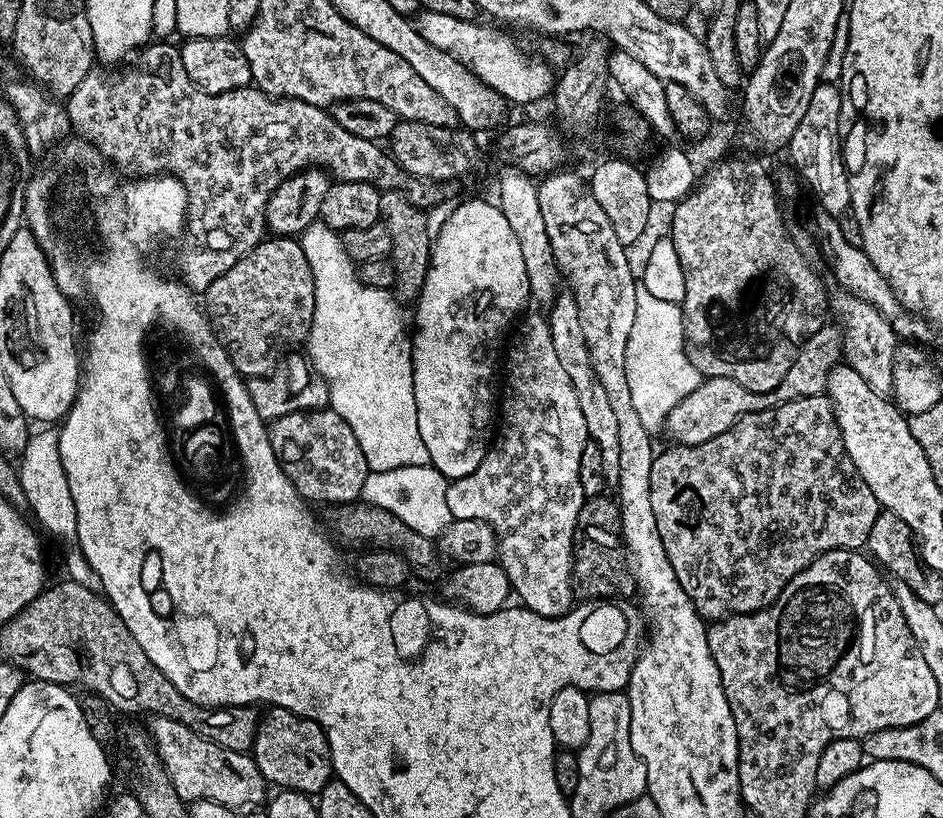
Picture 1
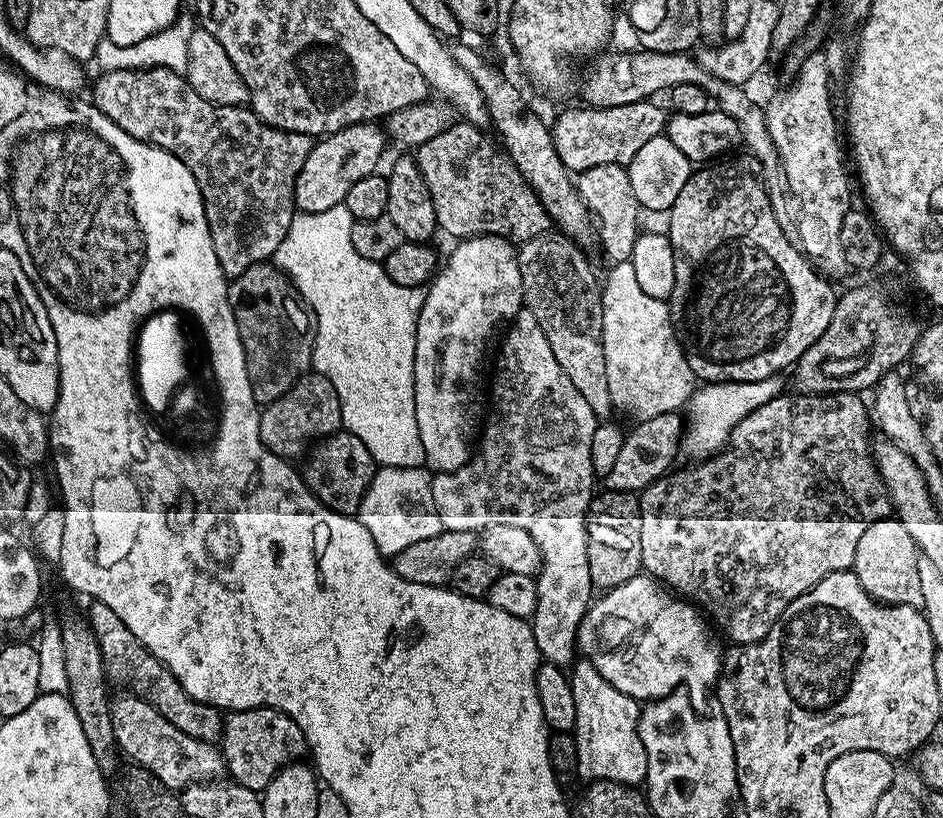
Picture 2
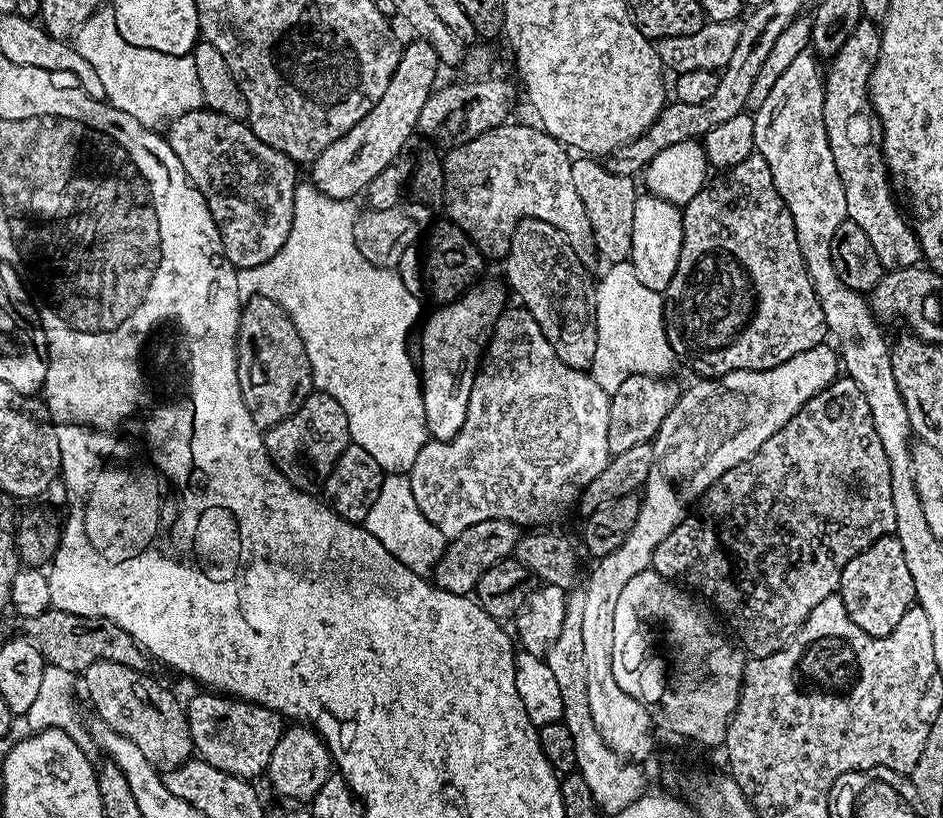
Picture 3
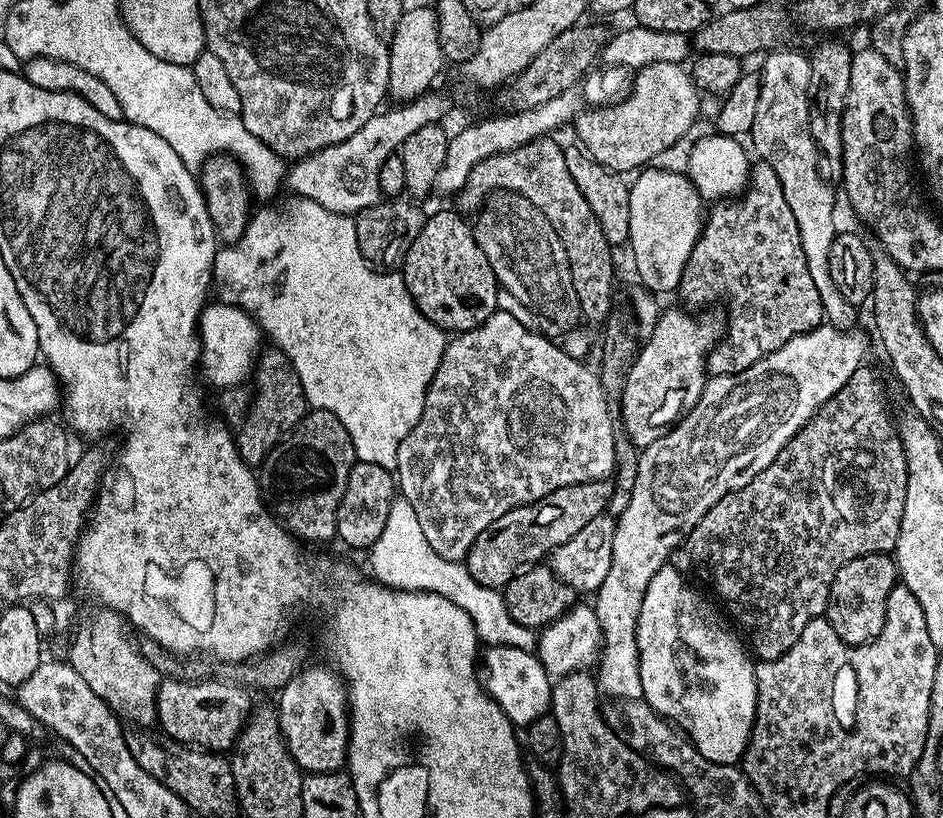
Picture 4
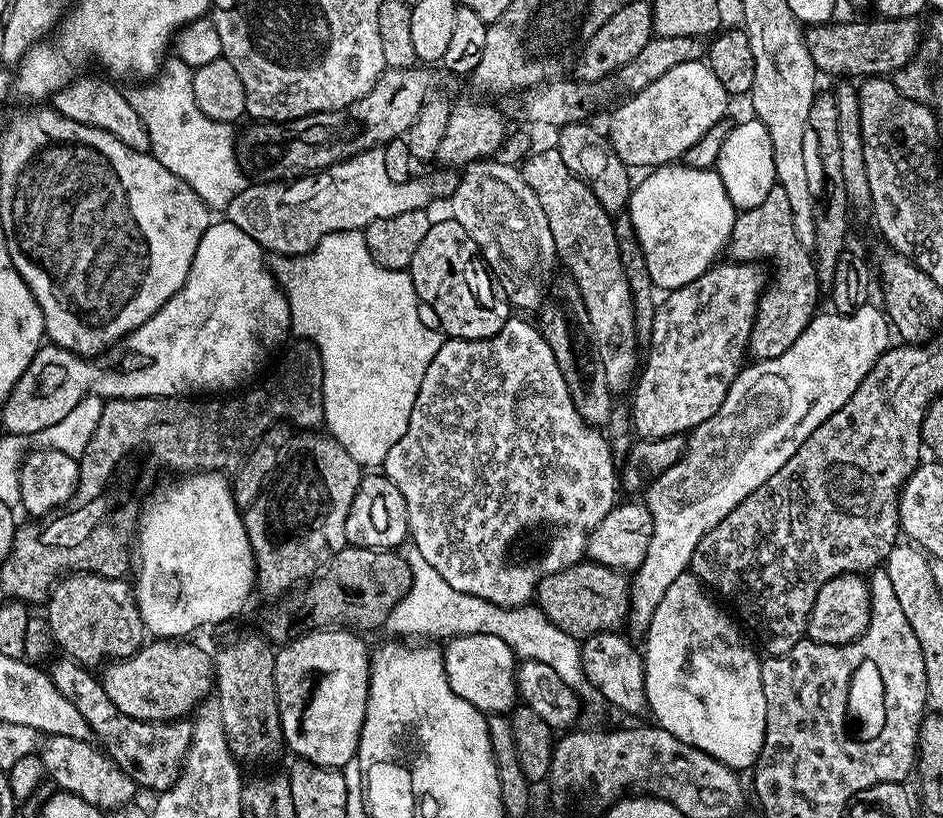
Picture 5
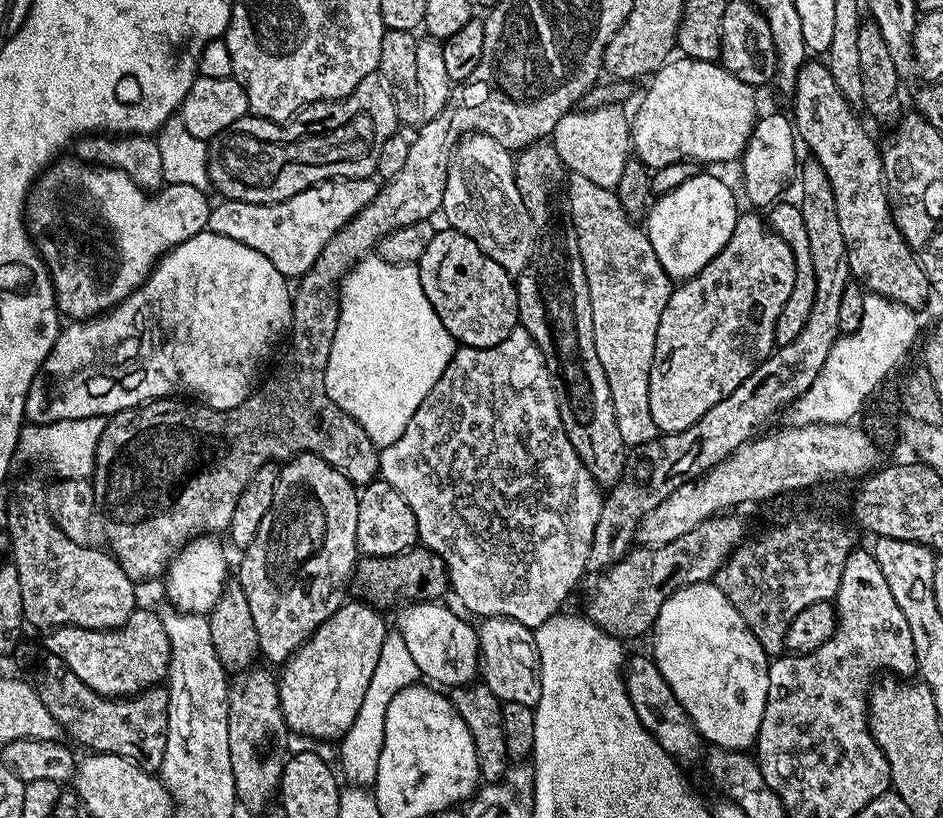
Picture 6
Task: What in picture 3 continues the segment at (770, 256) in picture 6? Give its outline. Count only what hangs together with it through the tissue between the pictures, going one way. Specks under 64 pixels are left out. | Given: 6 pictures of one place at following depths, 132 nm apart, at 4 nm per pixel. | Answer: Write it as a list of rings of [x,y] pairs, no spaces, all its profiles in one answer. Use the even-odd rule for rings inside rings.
[[[631,376],[610,394],[610,424],[606,426],[606,442],[612,456],[655,440],[666,414],[670,414],[680,398],[681,389],[676,388],[674,381],[662,376]]]

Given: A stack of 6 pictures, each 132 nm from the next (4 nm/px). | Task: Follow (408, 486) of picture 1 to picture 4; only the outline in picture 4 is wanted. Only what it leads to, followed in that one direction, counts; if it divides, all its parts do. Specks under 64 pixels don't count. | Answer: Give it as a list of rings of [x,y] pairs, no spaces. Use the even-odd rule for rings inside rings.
[[[397,498],[392,501],[390,515],[386,518],[386,526],[382,530],[382,534],[378,534],[378,540],[372,544],[370,555],[372,555],[373,572],[371,575],[387,588],[395,588],[398,592],[433,592],[454,602],[454,606],[462,606],[462,610],[466,610],[466,614],[470,614],[470,622],[474,622],[476,639],[481,645],[512,644],[518,650],[527,652],[535,649],[537,633],[510,618],[503,595],[497,589],[487,588],[474,582],[474,578],[470,578],[467,567],[463,563],[442,558],[442,554],[438,554],[438,550],[434,550],[434,546],[430,546],[430,542],[426,542],[426,534],[422,534],[422,526],[418,526],[418,514],[414,514],[414,506],[410,506],[408,500]]]

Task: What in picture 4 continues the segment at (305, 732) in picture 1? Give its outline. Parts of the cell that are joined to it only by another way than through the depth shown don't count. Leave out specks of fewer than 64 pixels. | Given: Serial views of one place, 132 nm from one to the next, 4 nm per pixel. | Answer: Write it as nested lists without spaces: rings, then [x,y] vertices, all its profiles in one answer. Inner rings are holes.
[[[164,678],[161,679],[160,687],[156,689],[156,718],[159,731],[167,739],[177,740],[180,744],[187,744],[206,752],[227,753],[244,729],[253,707],[254,700],[248,689],[224,684],[221,680],[182,682]]]

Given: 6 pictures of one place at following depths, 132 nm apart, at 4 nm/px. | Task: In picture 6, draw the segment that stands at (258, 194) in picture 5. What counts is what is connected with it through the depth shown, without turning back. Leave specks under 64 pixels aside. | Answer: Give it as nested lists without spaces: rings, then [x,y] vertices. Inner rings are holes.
[[[372,178],[323,180],[277,204],[247,204],[221,199],[220,204],[211,205],[207,231],[234,238],[234,242],[242,242],[250,246],[250,250],[266,254],[285,278],[299,278],[314,266],[326,242],[330,242],[338,230],[346,227],[376,197],[378,184],[375,182]]]

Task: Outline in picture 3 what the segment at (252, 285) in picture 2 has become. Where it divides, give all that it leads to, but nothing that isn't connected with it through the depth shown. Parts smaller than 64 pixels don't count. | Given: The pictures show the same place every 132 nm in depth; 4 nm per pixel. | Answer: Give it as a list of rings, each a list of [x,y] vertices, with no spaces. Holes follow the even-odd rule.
[[[249,296],[243,301],[236,331],[236,365],[246,410],[250,410],[250,418],[254,418],[262,430],[273,428],[294,414],[314,391],[306,346],[292,319],[284,313],[282,306],[270,302],[270,298]]]

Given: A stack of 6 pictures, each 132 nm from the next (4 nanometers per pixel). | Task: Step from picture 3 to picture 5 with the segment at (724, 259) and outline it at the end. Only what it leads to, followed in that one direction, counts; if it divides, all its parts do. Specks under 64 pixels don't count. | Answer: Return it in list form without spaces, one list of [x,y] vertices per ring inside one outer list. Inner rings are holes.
[[[775,186],[770,190],[766,200],[760,206],[741,211],[732,221],[732,236],[728,240],[727,255],[736,262],[761,262],[760,260],[772,260],[776,267],[776,281],[769,283],[760,293],[760,305],[756,307],[756,319],[752,321],[752,333],[748,343],[749,353],[756,360],[769,360],[778,358],[806,330],[806,326],[817,315],[816,299],[822,295],[820,279],[816,277],[816,262],[813,253],[798,242],[798,234],[794,230],[794,214],[790,214],[790,201],[786,190]]]

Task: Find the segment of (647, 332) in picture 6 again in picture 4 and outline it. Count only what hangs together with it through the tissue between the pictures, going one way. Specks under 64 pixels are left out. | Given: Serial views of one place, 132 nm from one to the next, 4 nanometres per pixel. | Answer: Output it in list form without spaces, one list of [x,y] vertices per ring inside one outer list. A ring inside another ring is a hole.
[[[554,139],[532,140],[518,146],[517,149],[498,153],[478,162],[471,170],[464,188],[458,193],[461,204],[459,207],[479,209],[492,193],[503,190],[522,194],[522,198],[526,198],[534,207],[542,210],[554,226],[568,255],[572,267],[572,281],[578,294],[580,315],[585,321],[593,320],[600,326],[607,321],[608,315],[614,310],[614,303],[612,304],[614,248],[606,242],[606,234],[602,234],[602,226],[598,226],[594,210],[590,210],[586,198],[582,198],[582,190],[578,190],[578,186],[574,186],[574,178],[570,178],[570,170],[566,170],[564,148],[552,140]]]

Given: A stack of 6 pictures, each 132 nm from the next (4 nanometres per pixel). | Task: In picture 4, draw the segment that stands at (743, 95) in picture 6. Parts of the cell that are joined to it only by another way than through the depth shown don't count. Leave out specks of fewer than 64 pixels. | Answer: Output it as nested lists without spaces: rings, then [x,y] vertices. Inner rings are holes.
[[[654,62],[635,73],[632,93],[611,107],[589,107],[574,120],[579,147],[617,174],[635,173],[672,148],[700,116],[702,93],[684,64]]]

